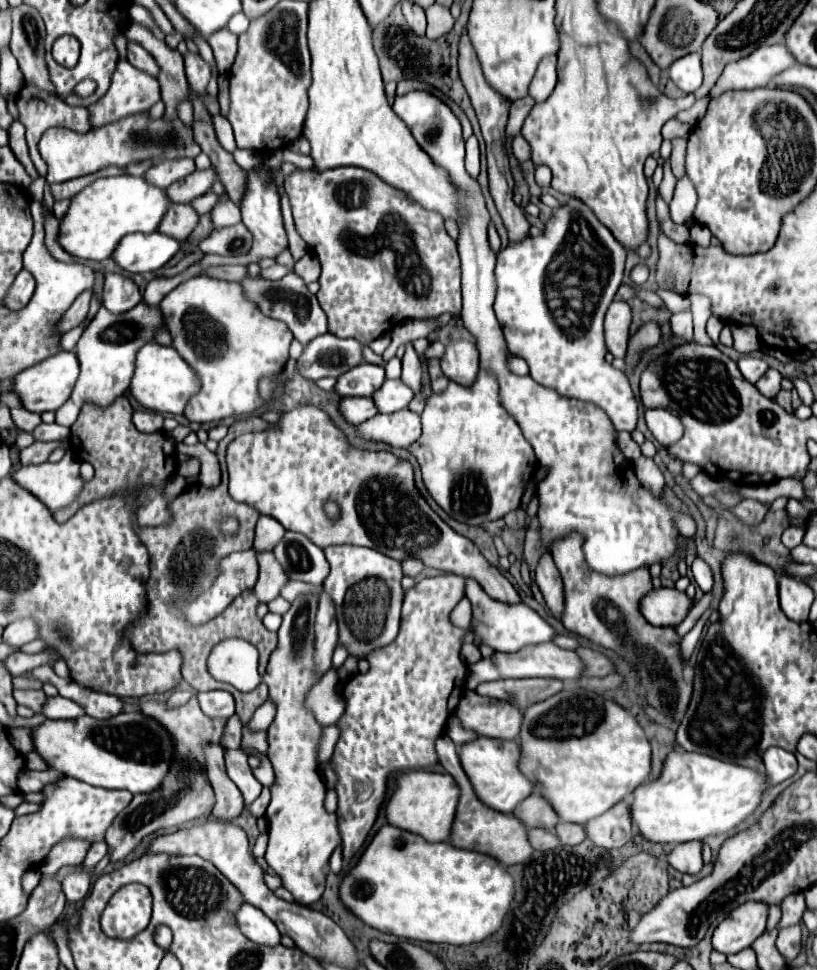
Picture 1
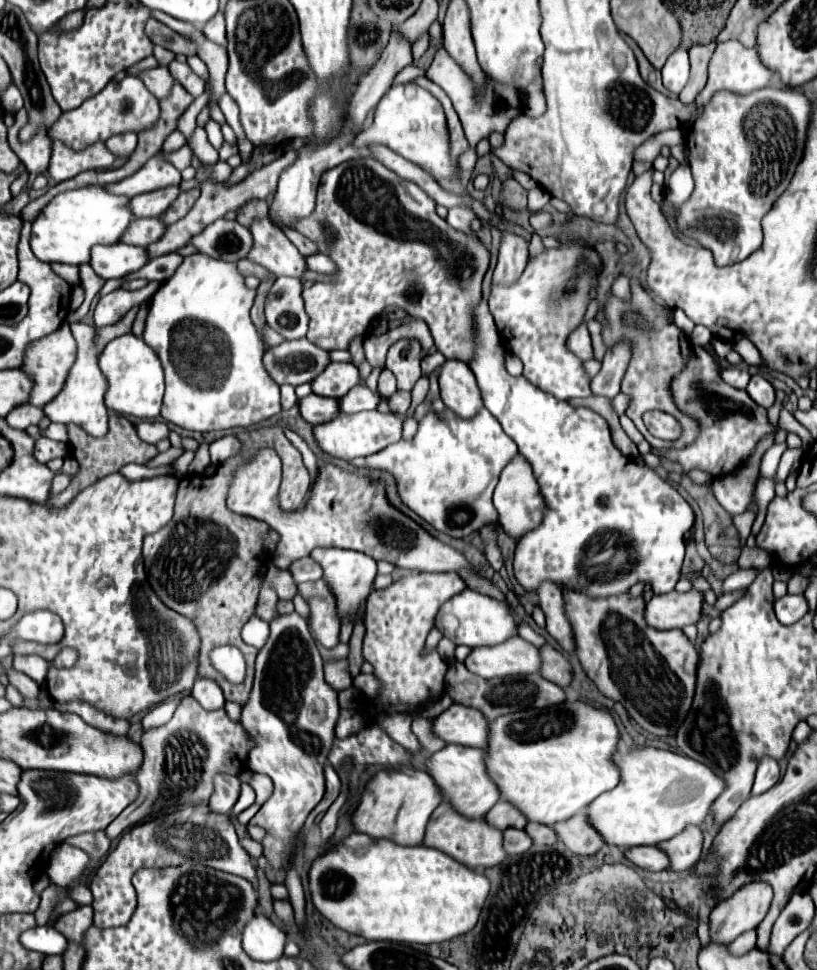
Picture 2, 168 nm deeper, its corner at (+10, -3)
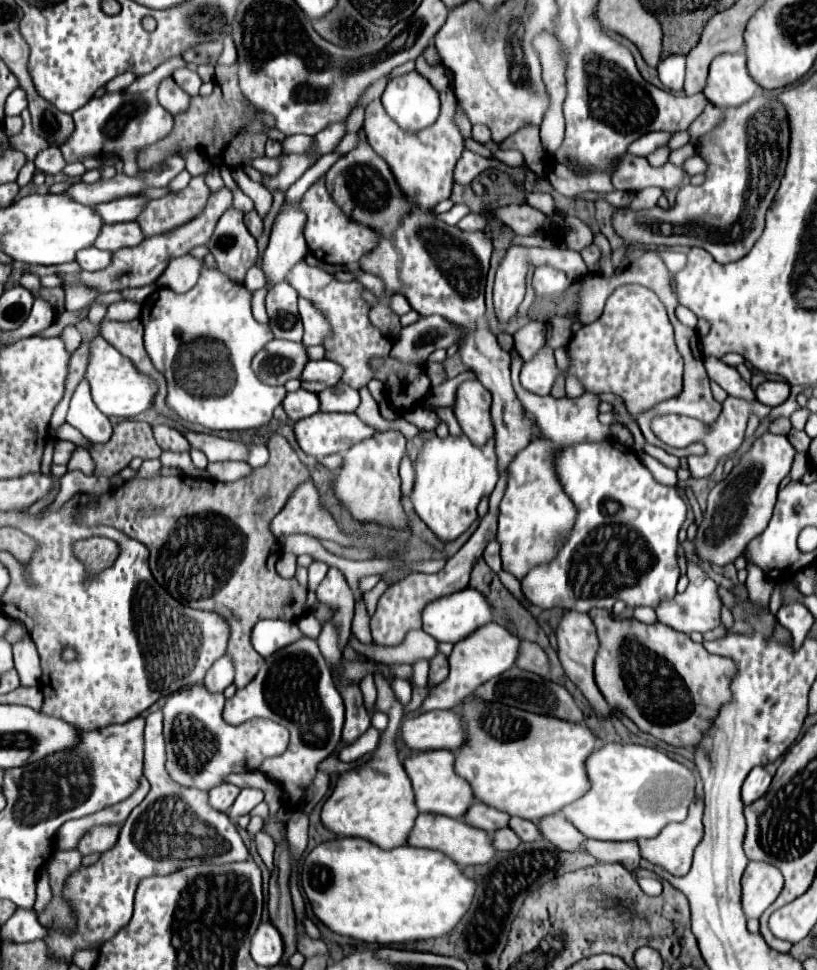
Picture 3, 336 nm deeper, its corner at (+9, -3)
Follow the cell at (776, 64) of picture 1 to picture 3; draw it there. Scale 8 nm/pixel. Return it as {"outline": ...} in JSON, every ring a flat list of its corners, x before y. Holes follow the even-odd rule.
{"outline":[[719,54,713,58,709,66,707,84,703,88,703,94,707,100,719,108,731,108,745,104,759,92,759,86,751,80,747,66,745,66,745,54]]}

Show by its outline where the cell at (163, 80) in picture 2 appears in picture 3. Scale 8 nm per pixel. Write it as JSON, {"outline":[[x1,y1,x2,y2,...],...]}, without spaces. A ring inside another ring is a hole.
{"outline":[[173,78,163,80,159,86,159,104,171,112,173,116,177,116,179,112,187,110,187,104,191,102,191,96,187,96,175,82]]}

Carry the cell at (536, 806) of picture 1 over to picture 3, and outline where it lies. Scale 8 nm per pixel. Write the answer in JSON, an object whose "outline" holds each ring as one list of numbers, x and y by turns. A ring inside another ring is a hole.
{"outline":[[475,802,475,804,471,804,471,808,467,810,467,816,463,816,463,820,475,828,481,828,481,830,493,834,495,830,507,826,509,814,505,814,497,808,491,808,487,804]]}

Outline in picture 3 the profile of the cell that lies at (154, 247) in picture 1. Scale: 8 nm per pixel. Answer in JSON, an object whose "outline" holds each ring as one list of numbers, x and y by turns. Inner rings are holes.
{"outline":[[83,248,83,252,79,252,79,256,75,258,75,262,81,266,81,270,89,270,95,272,99,268,105,268,111,262,111,252,105,250,97,250,97,248]]}

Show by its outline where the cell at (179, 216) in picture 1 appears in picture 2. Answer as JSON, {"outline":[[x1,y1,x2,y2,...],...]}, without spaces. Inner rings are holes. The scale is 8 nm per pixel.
{"outline":[[138,218,130,224,130,228,124,232,120,238,126,244,136,244,136,246,148,246,154,244,162,238,166,232,166,224,160,218]]}

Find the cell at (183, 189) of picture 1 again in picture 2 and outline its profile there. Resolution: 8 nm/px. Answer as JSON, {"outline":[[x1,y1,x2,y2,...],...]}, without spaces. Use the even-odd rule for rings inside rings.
{"outline":[[166,186,162,190,138,194,130,200,130,208,136,214,136,218,160,216,180,196,180,192,180,186]]}

